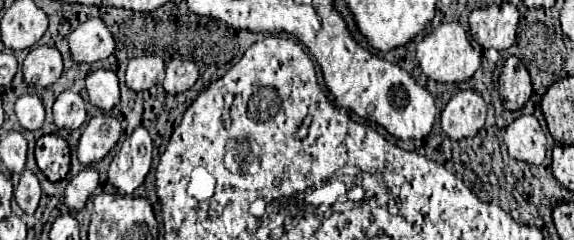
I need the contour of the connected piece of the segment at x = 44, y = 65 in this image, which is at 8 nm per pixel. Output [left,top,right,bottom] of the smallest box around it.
[23,46,63,88]

